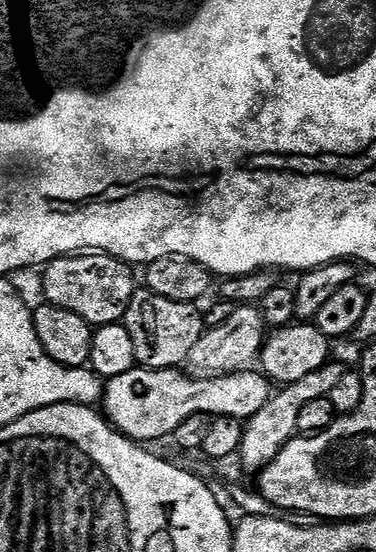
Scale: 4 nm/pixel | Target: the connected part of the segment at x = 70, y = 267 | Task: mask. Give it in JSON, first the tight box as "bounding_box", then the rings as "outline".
{"bounding_box":[41,254,135,326],"outline":[[[104,254],[59,256],[44,265],[43,272],[45,277],[41,280],[41,288],[48,303],[71,310],[71,314],[79,314],[79,318],[94,326],[124,321],[125,311],[135,291],[134,269],[124,260]]]}

